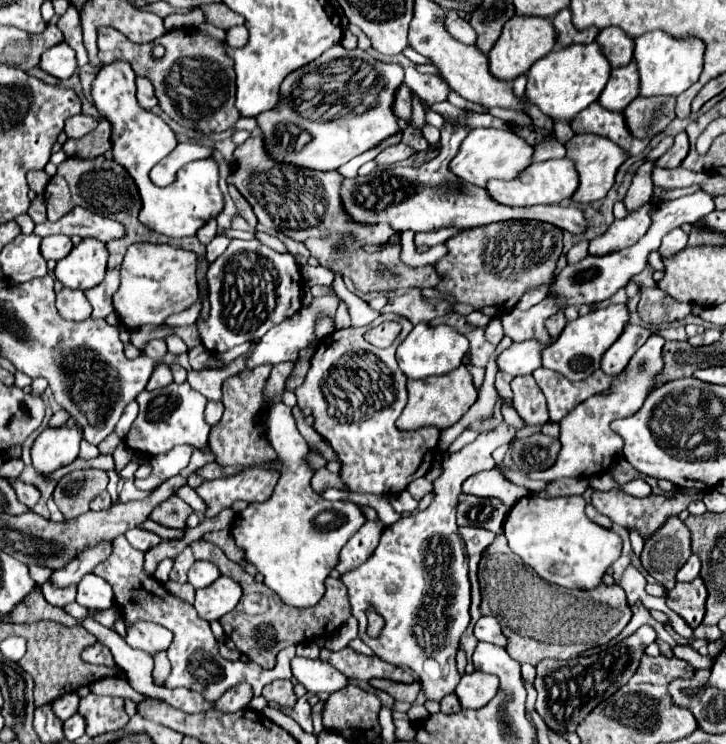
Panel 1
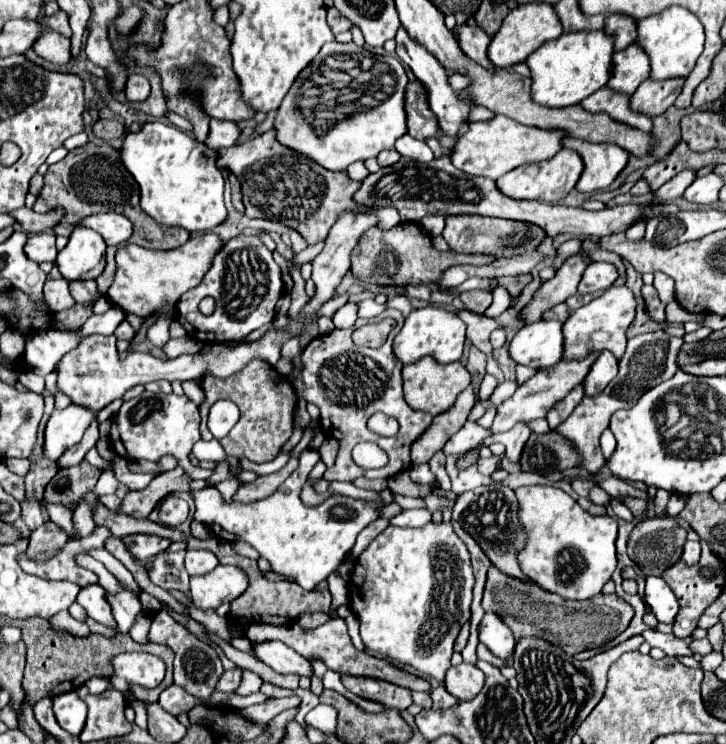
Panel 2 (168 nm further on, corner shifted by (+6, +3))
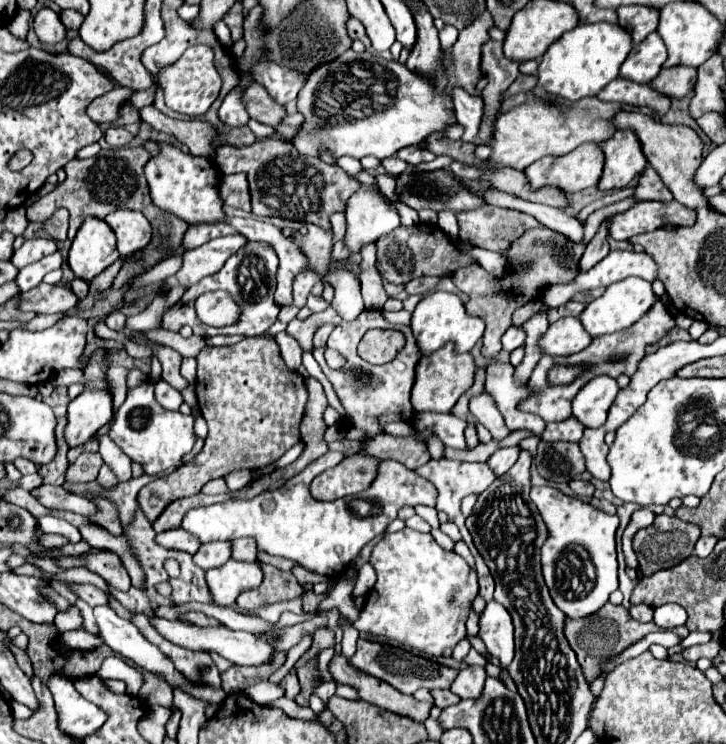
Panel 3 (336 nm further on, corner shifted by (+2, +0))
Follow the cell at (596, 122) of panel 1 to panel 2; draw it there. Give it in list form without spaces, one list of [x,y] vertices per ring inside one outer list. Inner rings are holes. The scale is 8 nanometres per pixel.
[[[607,85],[603,89],[599,89],[599,93],[591,93],[591,97],[585,97],[585,101],[581,103],[581,107],[587,109],[587,111],[591,111],[591,113],[605,111],[613,119],[617,119],[621,123],[627,123],[627,125],[631,125],[635,129],[651,131],[651,127],[653,127],[651,117],[647,117],[643,113],[635,113],[629,107],[629,95],[613,91]]]

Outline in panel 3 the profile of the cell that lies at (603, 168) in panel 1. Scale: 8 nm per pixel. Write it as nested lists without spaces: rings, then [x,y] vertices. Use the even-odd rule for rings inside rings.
[[[617,130],[609,140],[597,144],[605,154],[603,174],[597,182],[599,190],[625,188],[647,166],[641,144],[631,130]]]

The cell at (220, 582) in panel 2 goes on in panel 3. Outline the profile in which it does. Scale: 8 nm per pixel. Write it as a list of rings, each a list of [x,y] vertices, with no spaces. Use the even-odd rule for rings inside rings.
[[[229,560],[227,564],[205,572],[205,582],[213,602],[223,606],[235,604],[241,592],[259,588],[261,580],[263,580],[263,572],[257,562]]]

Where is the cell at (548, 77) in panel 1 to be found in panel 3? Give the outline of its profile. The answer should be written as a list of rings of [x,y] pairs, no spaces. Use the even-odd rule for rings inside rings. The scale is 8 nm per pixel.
[[[599,22],[599,24],[579,24],[577,28],[565,32],[559,40],[555,40],[549,50],[543,54],[541,62],[539,62],[539,86],[557,98],[565,98],[569,102],[577,102],[585,96],[595,96],[599,90],[603,90],[611,80],[615,80],[619,76],[619,68],[623,64],[623,60],[627,58],[631,50],[631,36],[619,26],[619,24],[607,24],[607,22]]]

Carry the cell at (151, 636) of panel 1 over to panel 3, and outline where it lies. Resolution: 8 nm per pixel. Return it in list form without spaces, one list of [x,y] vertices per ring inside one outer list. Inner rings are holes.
[[[79,584],[79,586],[75,586],[75,592],[79,594],[81,600],[85,600],[85,602],[91,604],[91,606],[109,604],[109,596],[107,596],[107,592],[99,590],[99,588],[91,586],[91,584]]]

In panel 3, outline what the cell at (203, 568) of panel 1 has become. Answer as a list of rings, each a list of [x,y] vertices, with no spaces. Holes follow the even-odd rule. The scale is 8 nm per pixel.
[[[211,542],[211,544],[203,544],[197,554],[193,556],[193,562],[203,568],[219,568],[223,566],[227,560],[231,558],[231,544],[229,542]]]

